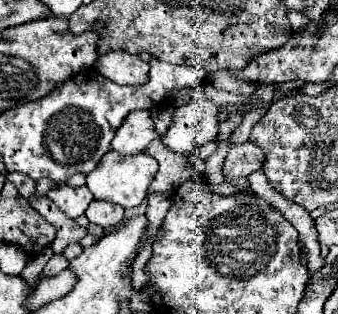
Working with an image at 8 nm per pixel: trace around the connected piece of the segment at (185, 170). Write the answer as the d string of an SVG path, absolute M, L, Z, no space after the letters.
M156 138L146 152L160 162L160 168L158 168L152 184L148 186L148 194L154 194L154 192L172 194L178 186L192 180L194 170L192 170L190 158L174 156L172 152L166 152L166 148L162 148L162 144L160 144L160 138Z

